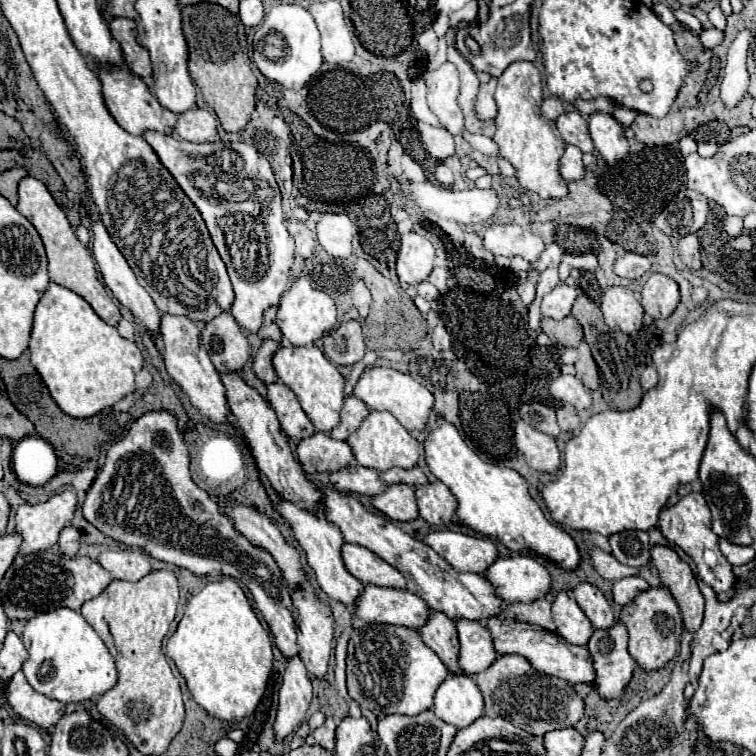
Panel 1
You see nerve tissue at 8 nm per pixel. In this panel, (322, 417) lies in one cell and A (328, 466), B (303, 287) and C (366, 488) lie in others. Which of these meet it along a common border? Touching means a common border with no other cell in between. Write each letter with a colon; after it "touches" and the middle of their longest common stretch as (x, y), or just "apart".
A: touches (322, 431)
B: touches (298, 346)
C: apart

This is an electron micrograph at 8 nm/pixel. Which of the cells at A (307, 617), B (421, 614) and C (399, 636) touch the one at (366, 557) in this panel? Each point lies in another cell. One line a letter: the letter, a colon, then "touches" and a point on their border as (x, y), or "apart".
A: apart
B: touches (385, 586)
C: apart

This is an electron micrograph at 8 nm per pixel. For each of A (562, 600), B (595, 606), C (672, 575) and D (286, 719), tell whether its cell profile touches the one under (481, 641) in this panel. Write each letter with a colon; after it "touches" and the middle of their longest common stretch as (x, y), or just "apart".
A: apart
B: apart
C: apart
D: apart

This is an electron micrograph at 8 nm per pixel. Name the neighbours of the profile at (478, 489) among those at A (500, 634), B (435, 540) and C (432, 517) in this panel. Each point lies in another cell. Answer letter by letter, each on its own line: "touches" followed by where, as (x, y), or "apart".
A: apart
B: touches (489, 537)
C: touches (452, 494)

